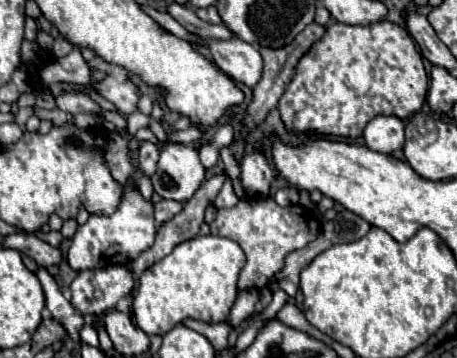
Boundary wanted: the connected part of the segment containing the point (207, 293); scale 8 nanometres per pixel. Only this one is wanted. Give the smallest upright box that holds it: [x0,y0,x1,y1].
[132,236,246,336]

